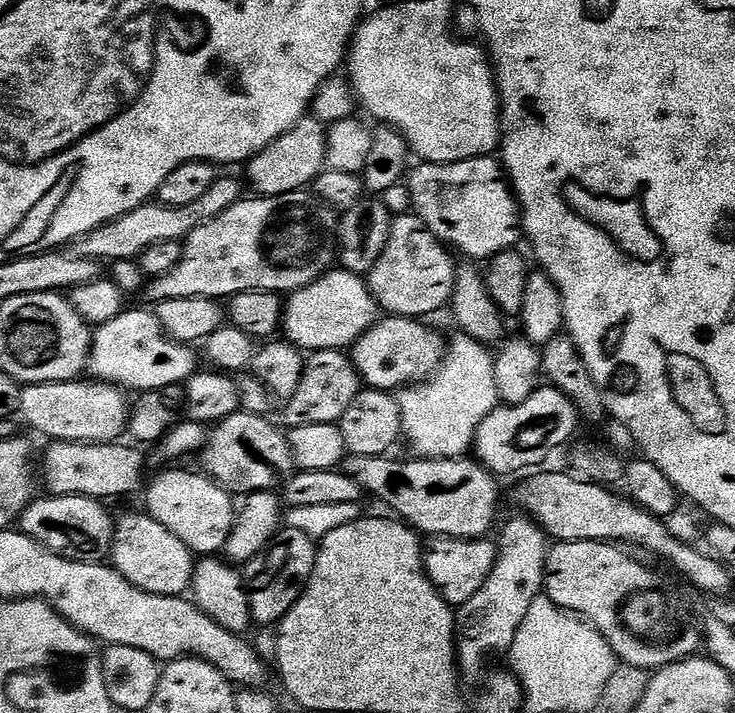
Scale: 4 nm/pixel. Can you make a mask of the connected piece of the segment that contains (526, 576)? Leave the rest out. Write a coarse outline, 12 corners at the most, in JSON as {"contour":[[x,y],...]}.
{"contour":[[519,515],[455,613],[458,672],[511,649],[542,594],[550,540]]}

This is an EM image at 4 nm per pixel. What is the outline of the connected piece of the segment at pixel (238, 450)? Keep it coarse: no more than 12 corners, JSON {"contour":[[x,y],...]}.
{"contour":[[244,411],[209,431],[203,471],[233,494],[279,489],[287,435]]}

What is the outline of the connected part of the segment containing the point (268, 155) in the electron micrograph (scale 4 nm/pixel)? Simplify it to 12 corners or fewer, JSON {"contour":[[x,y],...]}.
{"contour":[[305,114],[247,161],[257,197],[307,189],[328,128]]}

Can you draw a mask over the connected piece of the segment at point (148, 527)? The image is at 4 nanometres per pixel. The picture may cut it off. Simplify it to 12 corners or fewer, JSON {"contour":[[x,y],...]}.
{"contour":[[115,521],[111,567],[140,592],[183,597],[194,554],[162,522]]}

